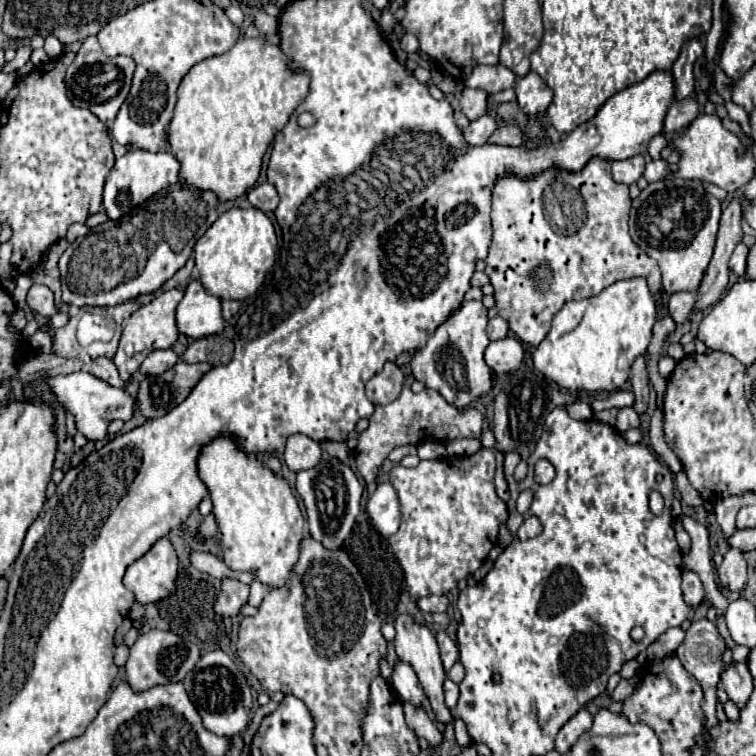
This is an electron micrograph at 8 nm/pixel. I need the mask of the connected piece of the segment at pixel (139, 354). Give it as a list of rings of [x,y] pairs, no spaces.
[[[181,289],[165,291],[161,297],[153,299],[149,305],[141,307],[137,313],[133,313],[123,323],[123,335],[119,341],[119,351],[113,362],[117,366],[119,375],[127,381],[135,371],[138,371],[142,361],[153,351],[153,349],[171,349],[177,343],[179,329],[175,323],[175,309],[183,297]]]

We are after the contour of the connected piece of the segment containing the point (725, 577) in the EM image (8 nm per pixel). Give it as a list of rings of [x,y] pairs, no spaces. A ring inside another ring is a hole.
[[[731,547],[723,555],[723,563],[717,567],[717,577],[721,587],[729,591],[743,591],[747,585],[747,561],[743,559],[743,551]]]

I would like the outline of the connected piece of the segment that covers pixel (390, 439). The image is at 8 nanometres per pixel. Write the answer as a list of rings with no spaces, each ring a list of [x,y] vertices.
[[[403,385],[403,391],[395,401],[375,407],[375,413],[369,419],[369,427],[361,433],[355,449],[357,475],[365,479],[365,483],[373,483],[381,463],[395,447],[417,445],[423,439],[435,439],[445,443],[459,437],[481,437],[481,427],[483,415],[477,409],[467,407],[459,411],[433,389],[413,393],[407,385]]]

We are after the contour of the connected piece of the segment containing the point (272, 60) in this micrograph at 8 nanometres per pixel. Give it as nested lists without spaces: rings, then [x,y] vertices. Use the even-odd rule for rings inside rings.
[[[243,37],[229,51],[203,59],[183,77],[177,89],[175,115],[169,125],[171,153],[181,163],[181,177],[197,187],[211,189],[221,201],[237,199],[255,185],[261,171],[261,161],[271,145],[275,133],[279,133],[295,107],[307,97],[309,75],[293,69],[291,59],[279,45],[271,45],[265,37]]]

